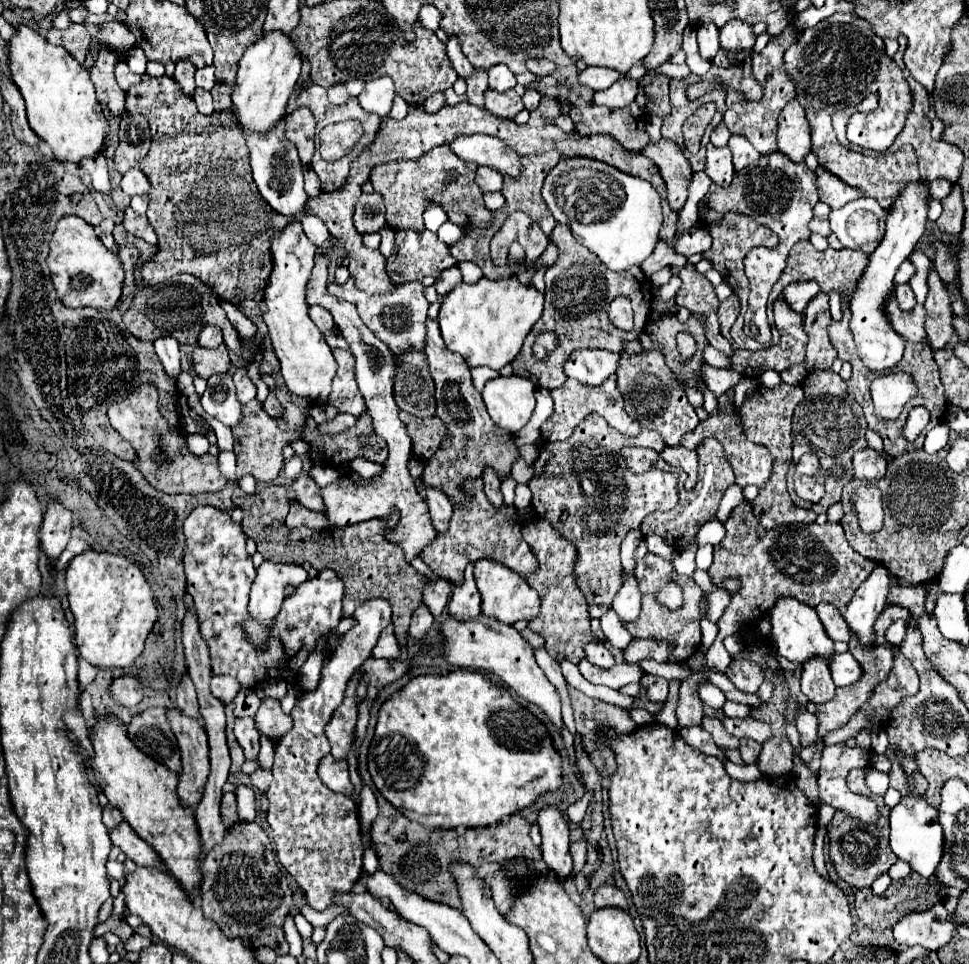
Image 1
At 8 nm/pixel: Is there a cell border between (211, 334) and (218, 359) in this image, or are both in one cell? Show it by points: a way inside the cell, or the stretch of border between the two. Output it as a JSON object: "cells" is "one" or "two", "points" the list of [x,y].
{"cells":"two","points":[[195,345],[205,347],[206,349],[215,349],[216,347],[221,347],[223,344]]}

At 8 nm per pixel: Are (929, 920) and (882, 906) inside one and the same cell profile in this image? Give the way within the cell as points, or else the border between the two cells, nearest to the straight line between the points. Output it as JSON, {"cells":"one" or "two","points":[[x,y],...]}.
{"cells":"two","points":[[893,930],[894,925],[906,917],[906,915],[923,913],[930,909],[930,907],[933,907],[937,903],[937,892],[940,890]]}

